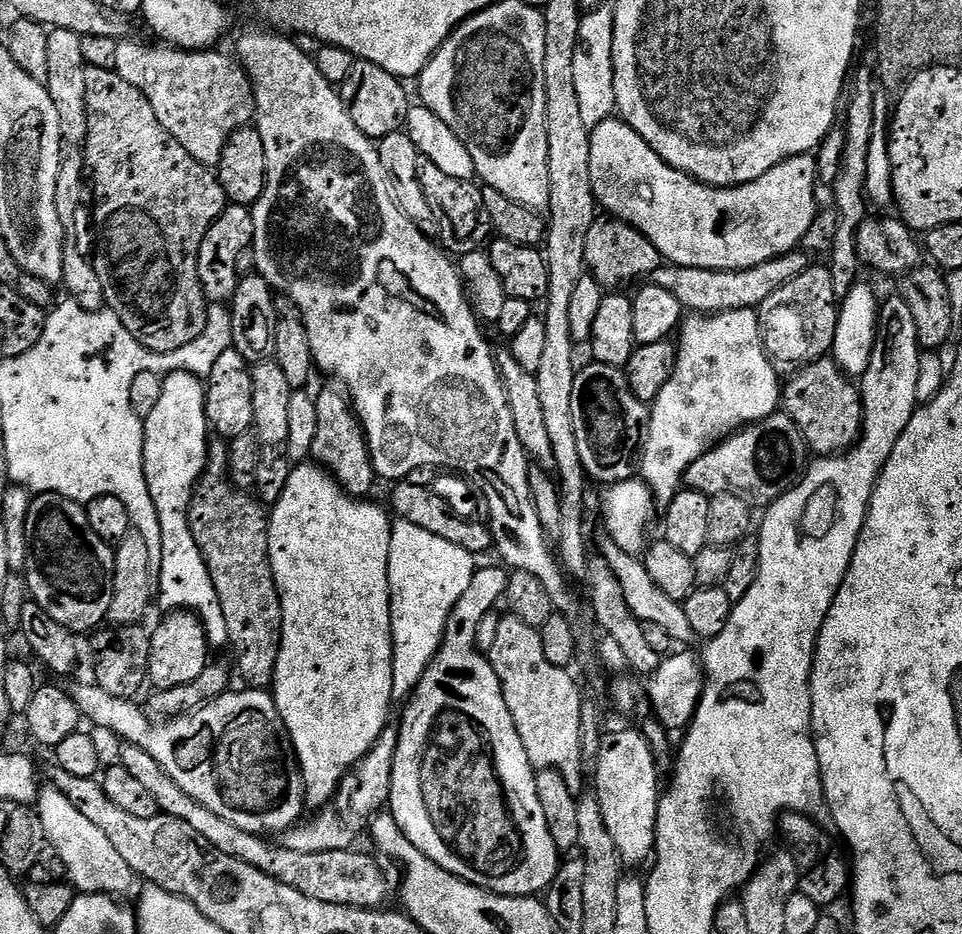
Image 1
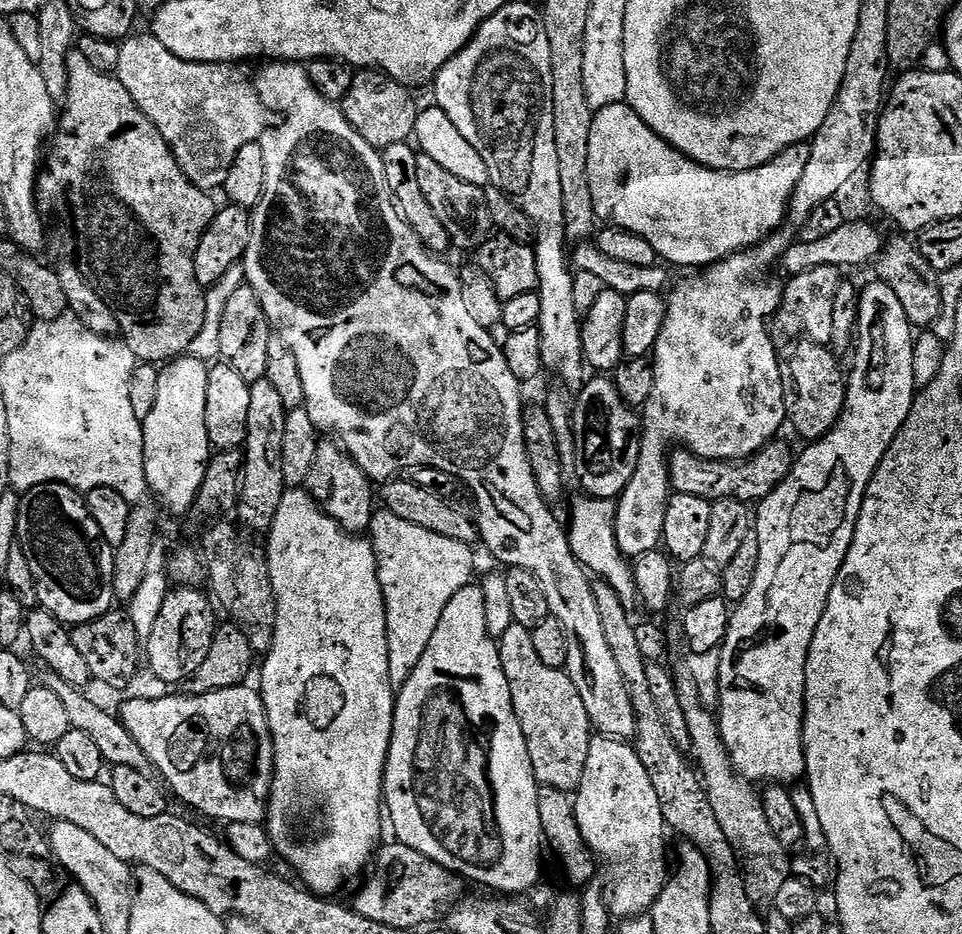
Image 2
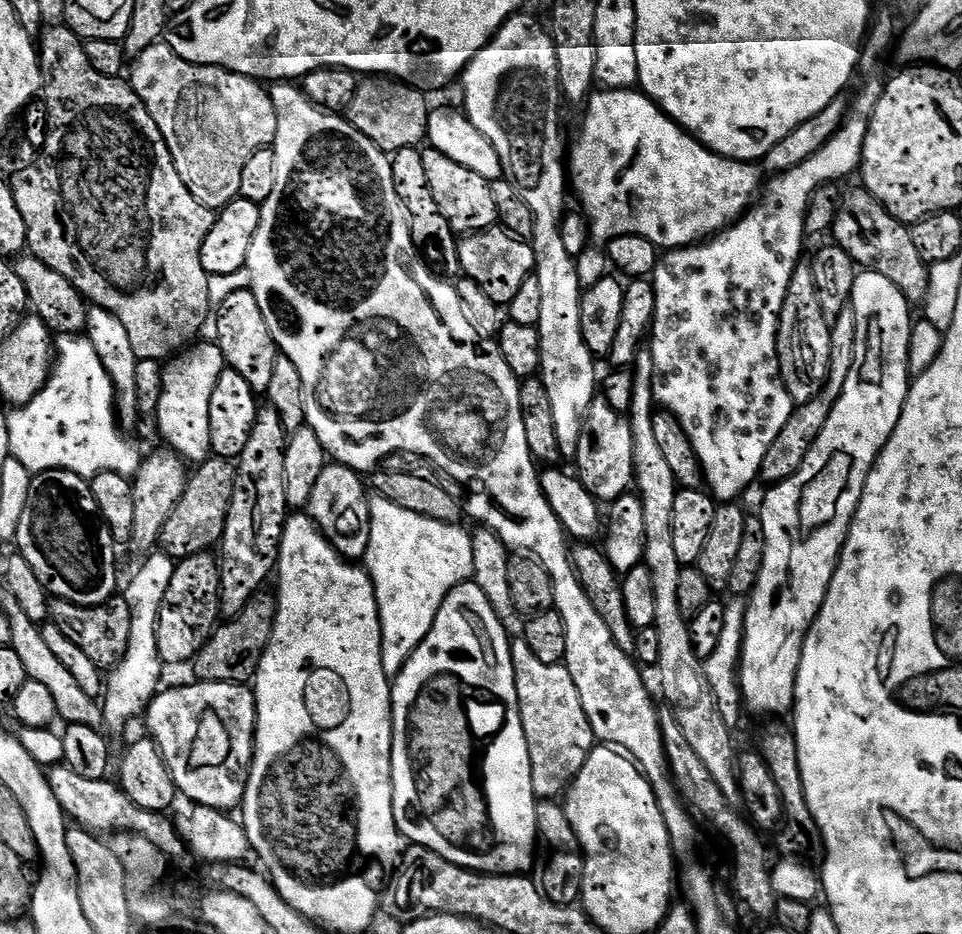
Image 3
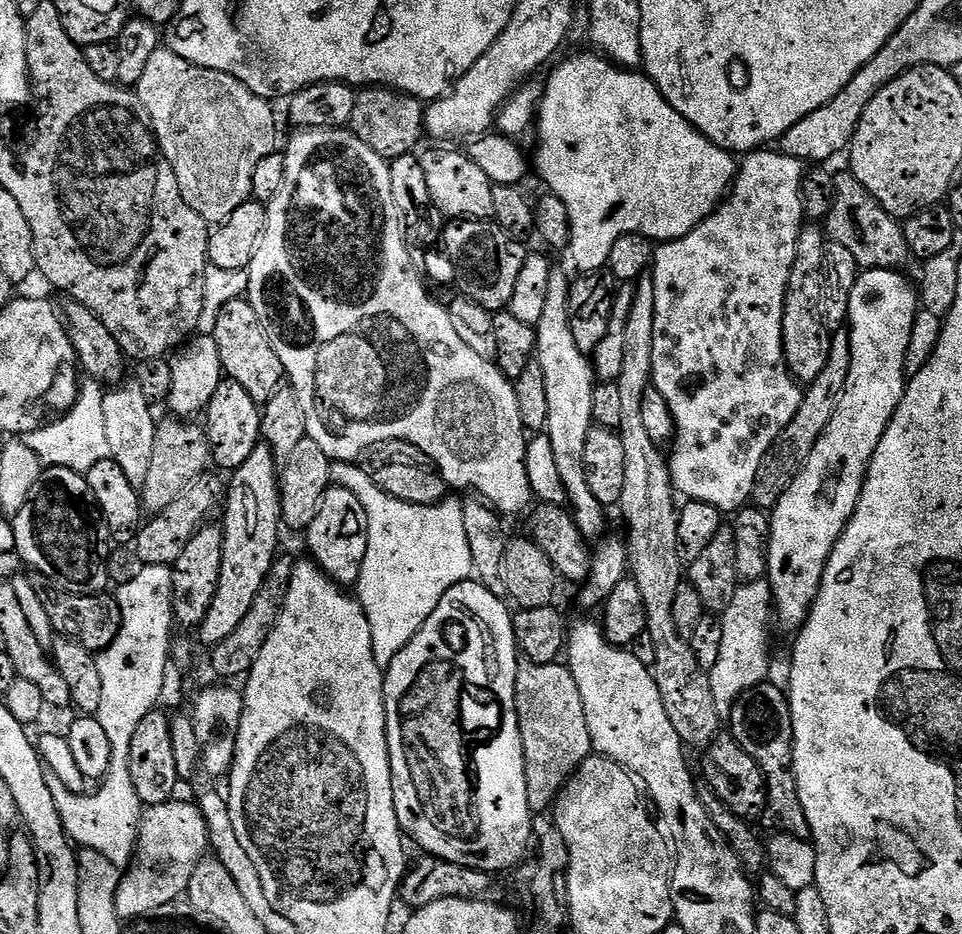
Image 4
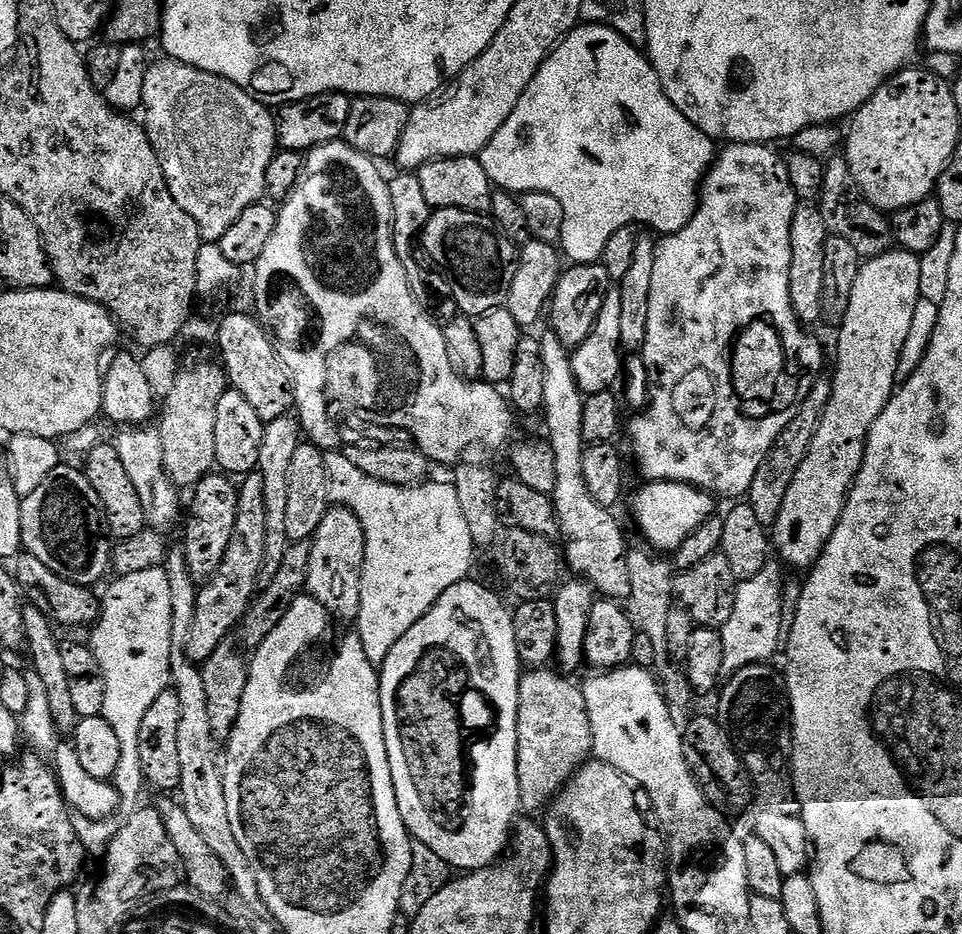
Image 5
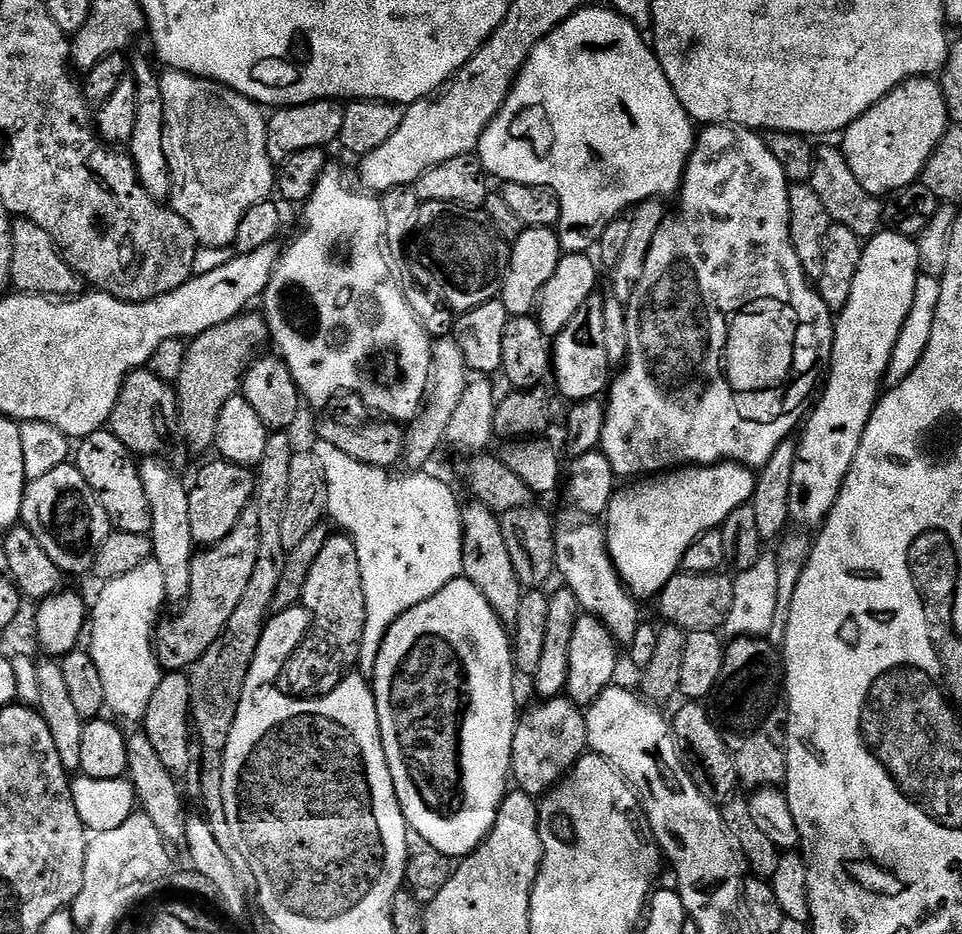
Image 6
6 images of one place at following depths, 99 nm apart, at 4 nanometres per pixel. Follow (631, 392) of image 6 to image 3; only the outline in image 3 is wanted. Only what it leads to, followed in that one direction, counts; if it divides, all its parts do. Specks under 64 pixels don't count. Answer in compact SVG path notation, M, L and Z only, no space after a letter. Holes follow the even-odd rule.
M891 7L884 8L873 15L867 33L864 37L864 43L860 49L860 63L858 65L859 75L865 76L865 80L861 82L860 89L856 92L856 97L851 97L848 106L848 116L844 120L844 126L840 128L826 142L826 146L822 146L822 150L818 150L810 158L806 158L806 162L802 162L798 166L789 168L786 172L773 175L773 180L769 182L768 189L759 197L760 205L756 209L745 211L744 215L739 217L731 226L723 229L719 234L711 237L707 242L697 242L687 248L678 248L668 250L659 257L658 263L654 269L654 287L656 289L656 316L652 319L650 329L650 345L652 353L652 361L656 367L654 373L654 392L660 400L665 404L667 411L679 420L683 426L685 434L690 438L692 449L696 452L696 457L700 460L703 479L706 481L707 487L710 489L711 495L720 502L736 502L741 498L740 495L751 486L752 483L757 483L760 475L760 467L762 466L762 458L766 458L766 450L770 450L770 446L774 442L774 438L778 438L778 434L782 430L782 426L786 426L786 422L792 416L794 401L786 390L784 379L780 377L780 360L776 357L776 329L780 322L780 311L784 305L784 299L788 293L790 286L790 278L794 274L796 265L801 263L800 247L804 244L804 236L806 237L806 229L804 226L804 218L808 211L808 199L812 193L820 187L821 184L831 184L840 182L843 176L848 176L851 172L855 173L860 167L860 160L864 157L864 143L866 142L866 134L870 130L870 122L874 114L874 106L878 106L878 98L882 98L884 93L885 77L876 76L876 71L880 68L880 63L884 60L884 55L888 52L888 47L893 47L894 41L898 36L898 28L896 32L896 20L892 17L893 9Z

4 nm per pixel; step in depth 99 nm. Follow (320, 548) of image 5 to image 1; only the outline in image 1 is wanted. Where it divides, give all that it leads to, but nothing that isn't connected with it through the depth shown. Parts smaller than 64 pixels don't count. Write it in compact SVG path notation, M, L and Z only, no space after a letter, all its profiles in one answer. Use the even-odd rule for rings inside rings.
M324 388L320 393L315 393L318 434L314 434L311 459L321 468L325 468L349 496L364 498L369 495L368 491L378 484L378 477L372 465L368 439L364 437L364 425L356 417L356 410L352 407L349 397L343 391L340 392Z

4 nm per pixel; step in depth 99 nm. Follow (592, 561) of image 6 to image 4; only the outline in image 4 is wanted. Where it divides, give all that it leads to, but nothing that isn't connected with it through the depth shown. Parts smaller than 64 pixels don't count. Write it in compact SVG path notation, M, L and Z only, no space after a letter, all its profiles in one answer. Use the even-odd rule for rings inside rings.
M553 270L550 274L550 287L546 294L546 307L542 318L534 325L536 329L536 355L535 359L542 366L542 374L546 374L546 399L550 406L550 418L546 435L550 438L550 446L554 446L554 462L558 465L558 475L562 478L562 486L568 495L567 507L576 520L578 530L589 542L596 542L605 535L604 527L608 524L605 505L594 498L594 490L590 490L590 482L586 478L586 434L594 427L595 387L594 373L589 357L574 342L574 334L570 331L570 318L568 317L568 295L572 285L570 276L560 270Z

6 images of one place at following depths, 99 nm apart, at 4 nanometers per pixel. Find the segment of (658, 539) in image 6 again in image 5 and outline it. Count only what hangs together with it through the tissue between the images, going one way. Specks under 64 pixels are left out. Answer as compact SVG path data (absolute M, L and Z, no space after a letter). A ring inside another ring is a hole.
M653 480L643 486L645 488L640 489L632 500L632 516L636 519L641 534L649 540L645 541L659 553L675 553L676 548L682 546L682 542L686 542L686 538L714 514L712 493L703 492L692 484Z

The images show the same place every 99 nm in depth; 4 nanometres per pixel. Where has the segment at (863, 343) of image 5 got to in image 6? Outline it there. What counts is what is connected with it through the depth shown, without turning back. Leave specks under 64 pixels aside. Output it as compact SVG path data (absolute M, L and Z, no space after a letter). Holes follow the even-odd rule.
M881 230L865 243L858 274L854 274L850 302L846 302L846 306L834 320L832 363L826 369L826 379L822 384L824 397L820 401L819 399L815 401L816 409L813 410L812 417L810 412L807 419L803 421L802 431L798 436L796 461L794 470L790 474L790 498L788 499L790 502L788 518L793 525L801 524L804 528L816 530L830 514L842 490L842 482L854 462L854 454L858 454L858 446L870 422L870 414L876 409L876 401L882 395L884 375L890 366L890 354L894 354L894 346L898 342L898 334L902 334L906 314L910 314L910 306L914 306L914 286L920 275L922 275L922 269L918 258L918 246L913 237Z

